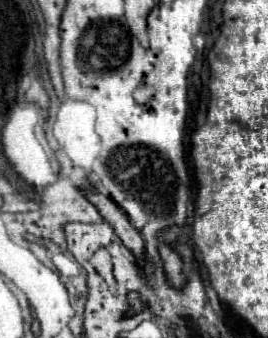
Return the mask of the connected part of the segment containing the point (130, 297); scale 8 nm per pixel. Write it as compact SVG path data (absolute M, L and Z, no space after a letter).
M135 291L127 293L127 303L129 303L129 307L127 307L127 311L125 311L127 317L133 317L133 315L141 313L143 309L147 309L147 301L145 301L139 293L135 293Z

